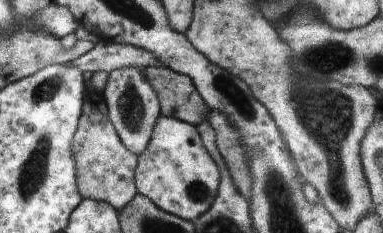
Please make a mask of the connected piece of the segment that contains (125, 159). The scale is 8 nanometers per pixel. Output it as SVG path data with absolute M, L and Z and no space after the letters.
M91 80L89 82L86 81L88 90L86 92L85 114L83 114L82 122L75 139L80 189L85 199L97 199L110 202L120 211L133 203L140 193L136 174L140 163L140 156L137 156L134 152L131 152L130 148L125 146L125 143L122 141L122 136L119 134L118 128L114 125L114 120L110 116L110 105L105 95L103 93L97 93L90 86L90 82Z

